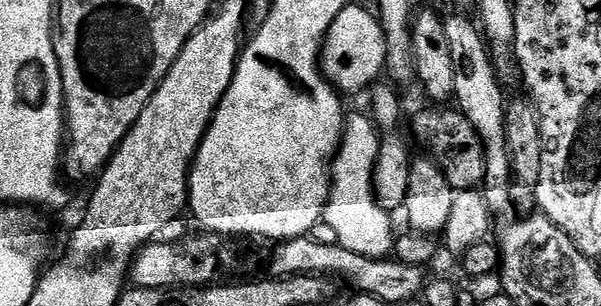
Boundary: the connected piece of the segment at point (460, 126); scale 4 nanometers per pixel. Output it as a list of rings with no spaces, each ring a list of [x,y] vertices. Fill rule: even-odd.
[[[432,108],[424,110],[412,122],[416,138],[425,146],[427,157],[442,168],[446,180],[450,180],[453,190],[475,190],[483,183],[486,172],[486,152],[478,132],[456,108]]]

